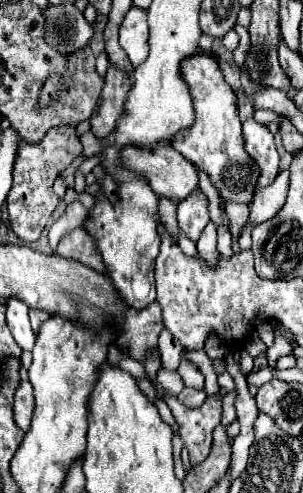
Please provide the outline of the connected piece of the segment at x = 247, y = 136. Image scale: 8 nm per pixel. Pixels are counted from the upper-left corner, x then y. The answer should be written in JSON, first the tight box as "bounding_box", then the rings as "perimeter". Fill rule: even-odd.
{"bounding_box":[242,118,280,192],"perimeter":[[[248,118],[242,124],[242,134],[244,134],[246,152],[252,156],[252,160],[260,168],[260,176],[256,184],[256,192],[258,192],[276,180],[280,156],[274,146],[274,136],[266,130],[264,124],[258,124],[254,118]]]}

